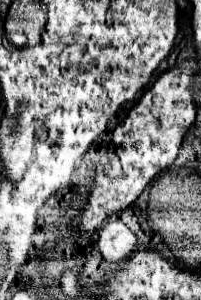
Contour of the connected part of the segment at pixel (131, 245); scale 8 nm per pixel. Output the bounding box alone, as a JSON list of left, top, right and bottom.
[98,216,136,264]

